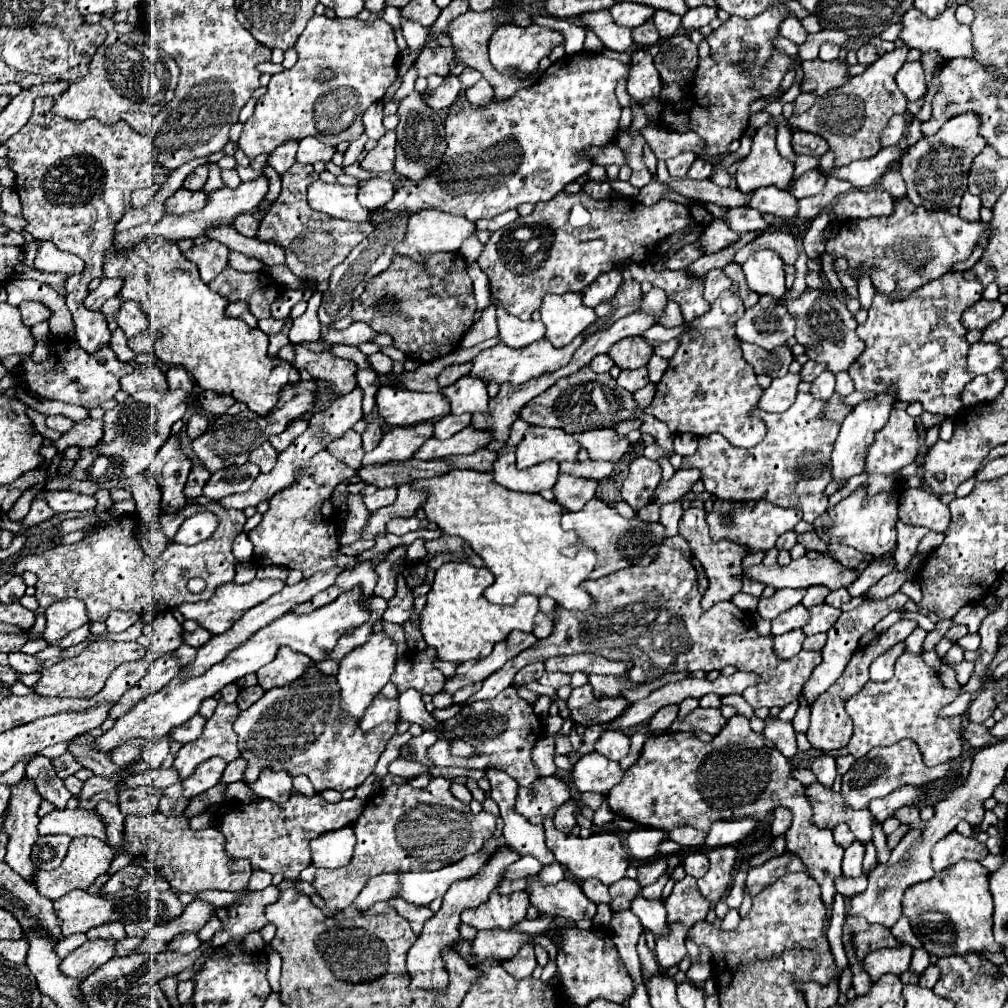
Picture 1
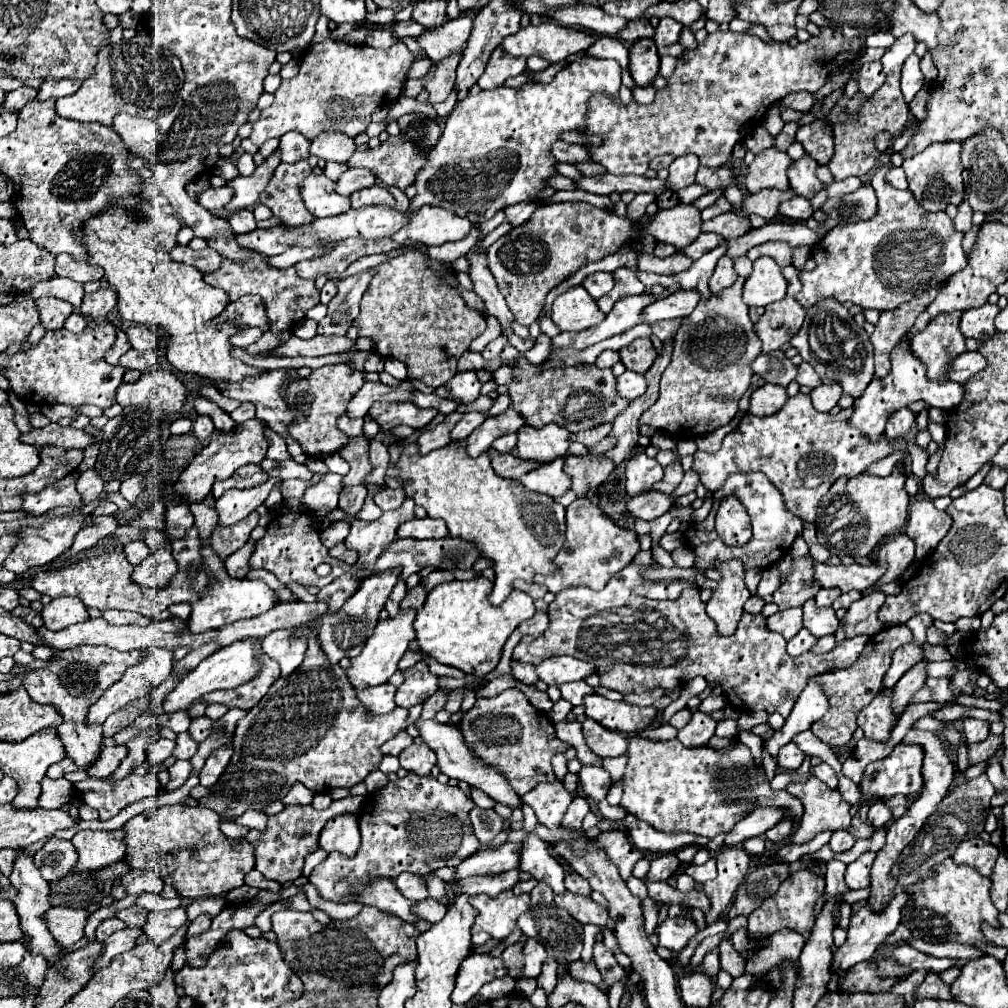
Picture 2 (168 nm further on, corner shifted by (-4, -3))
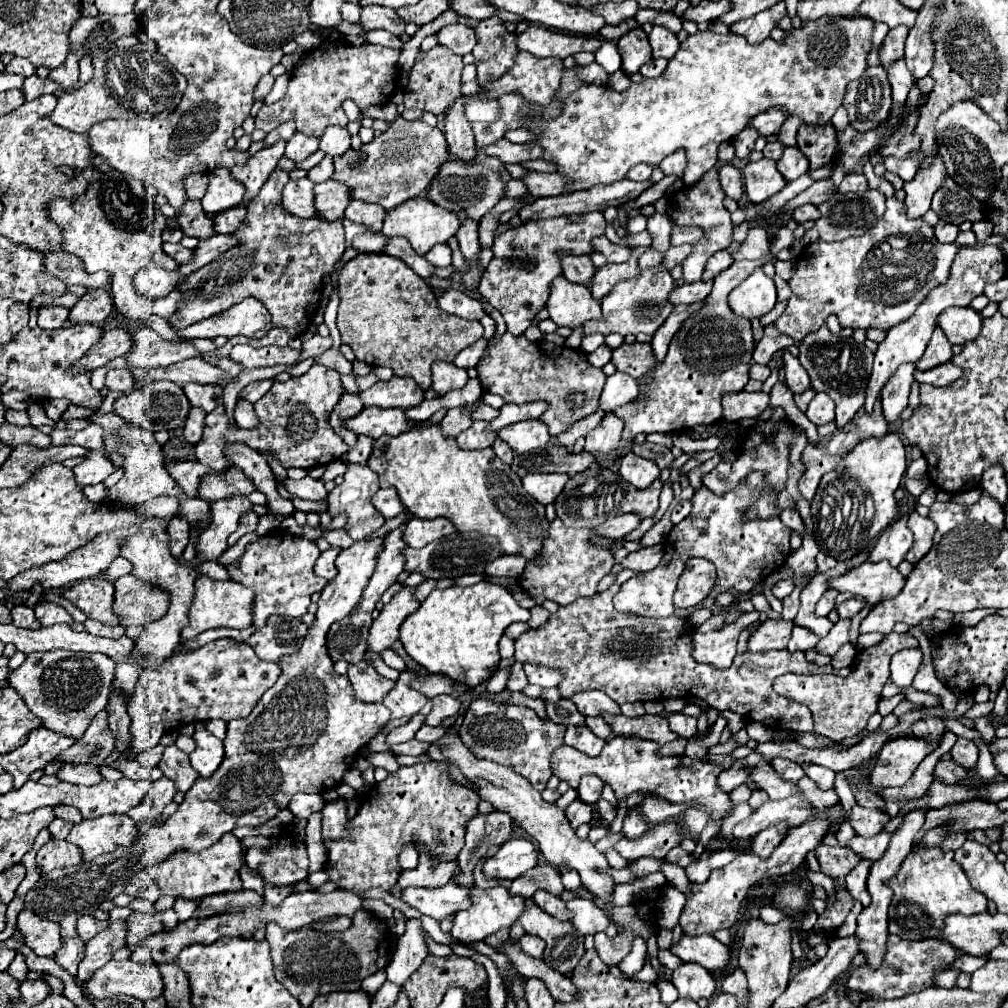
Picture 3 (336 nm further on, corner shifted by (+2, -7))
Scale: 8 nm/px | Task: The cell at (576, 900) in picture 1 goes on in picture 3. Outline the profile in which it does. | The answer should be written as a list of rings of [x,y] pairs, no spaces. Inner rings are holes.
[[[573,899],[573,901],[567,901],[567,909],[575,913],[573,925],[575,925],[583,935],[595,935],[595,933],[599,933],[599,931],[603,931],[607,937],[615,937],[615,935],[617,935],[615,923],[605,915],[603,909],[595,907],[593,901]]]

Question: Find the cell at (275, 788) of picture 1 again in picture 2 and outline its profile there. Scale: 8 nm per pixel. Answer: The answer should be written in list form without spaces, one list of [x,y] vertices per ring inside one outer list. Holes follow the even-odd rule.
[[[293,783],[293,787],[287,791],[287,795],[281,799],[285,805],[311,805],[313,791],[309,791],[303,783]]]

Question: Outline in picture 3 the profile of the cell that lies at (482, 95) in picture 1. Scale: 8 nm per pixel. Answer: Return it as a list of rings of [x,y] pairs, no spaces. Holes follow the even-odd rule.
[[[493,15],[475,27],[477,45],[473,49],[479,85],[499,79],[517,53],[517,35],[505,29],[505,23]]]

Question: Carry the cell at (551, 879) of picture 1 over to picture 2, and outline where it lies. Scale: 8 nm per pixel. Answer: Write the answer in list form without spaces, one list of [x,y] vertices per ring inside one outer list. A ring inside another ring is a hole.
[[[537,883],[537,887],[531,891],[531,909],[521,915],[521,919],[517,921],[519,929],[539,941],[549,957],[553,957],[557,963],[571,963],[573,959],[579,959],[581,957],[581,951],[583,951],[583,925],[577,923],[565,909],[559,909],[555,903],[553,903],[553,891],[547,883]]]

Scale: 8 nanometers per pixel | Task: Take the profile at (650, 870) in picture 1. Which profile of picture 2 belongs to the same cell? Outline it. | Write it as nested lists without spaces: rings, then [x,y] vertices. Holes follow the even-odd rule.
[[[661,855],[661,857],[655,857],[651,861],[651,869],[647,873],[647,879],[649,881],[667,881],[675,869],[679,867],[679,859],[675,855]]]

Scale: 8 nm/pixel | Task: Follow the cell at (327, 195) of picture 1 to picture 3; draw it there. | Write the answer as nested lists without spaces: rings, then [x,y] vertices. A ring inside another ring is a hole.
[[[307,177],[297,181],[291,179],[283,189],[283,199],[281,199],[283,209],[295,217],[313,217],[315,215],[313,187],[315,183],[311,183]]]

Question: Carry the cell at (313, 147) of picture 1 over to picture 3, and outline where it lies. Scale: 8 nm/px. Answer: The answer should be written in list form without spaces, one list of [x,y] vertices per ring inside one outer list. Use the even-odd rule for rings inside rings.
[[[327,127],[325,135],[321,137],[321,143],[319,143],[319,149],[325,153],[325,155],[343,155],[343,151],[349,151],[351,149],[351,135],[347,131],[347,127]]]

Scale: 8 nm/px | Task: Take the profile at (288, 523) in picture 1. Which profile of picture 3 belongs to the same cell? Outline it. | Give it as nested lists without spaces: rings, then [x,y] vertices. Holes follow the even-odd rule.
[[[275,529],[261,537],[255,543],[249,543],[245,547],[245,553],[239,561],[233,561],[227,567],[231,581],[241,583],[249,589],[253,589],[253,625],[259,629],[267,621],[269,615],[289,615],[299,617],[307,613],[307,607],[311,603],[311,595],[319,593],[327,581],[317,577],[313,573],[313,565],[319,557],[319,549],[315,541],[309,541],[305,537],[297,537],[287,533],[285,529]]]

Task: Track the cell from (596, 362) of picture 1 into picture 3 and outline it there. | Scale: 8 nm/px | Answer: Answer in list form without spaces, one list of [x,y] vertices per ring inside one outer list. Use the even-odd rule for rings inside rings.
[[[607,345],[597,347],[593,353],[587,355],[587,361],[589,361],[593,367],[603,367],[605,363],[611,361],[611,347],[607,347]]]

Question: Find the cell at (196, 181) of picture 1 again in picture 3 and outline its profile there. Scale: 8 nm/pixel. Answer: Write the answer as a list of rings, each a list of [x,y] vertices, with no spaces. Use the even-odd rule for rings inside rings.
[[[185,201],[175,219],[185,235],[193,235],[197,239],[209,239],[213,235],[213,221],[201,209],[201,201]]]

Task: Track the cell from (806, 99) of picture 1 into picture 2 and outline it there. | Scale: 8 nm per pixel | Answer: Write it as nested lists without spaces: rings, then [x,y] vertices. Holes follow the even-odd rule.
[[[789,121],[789,123],[785,123],[785,127],[781,129],[781,133],[775,137],[775,145],[777,145],[781,151],[787,151],[787,147],[795,141],[797,129],[799,129],[799,121]]]

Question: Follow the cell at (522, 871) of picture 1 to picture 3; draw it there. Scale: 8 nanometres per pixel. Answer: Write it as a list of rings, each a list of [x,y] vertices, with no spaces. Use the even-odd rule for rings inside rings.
[[[451,881],[439,889],[419,889],[419,887],[401,889],[401,899],[411,907],[415,907],[417,911],[421,911],[423,915],[441,921],[451,913],[469,907],[469,891],[471,889],[459,887]]]

